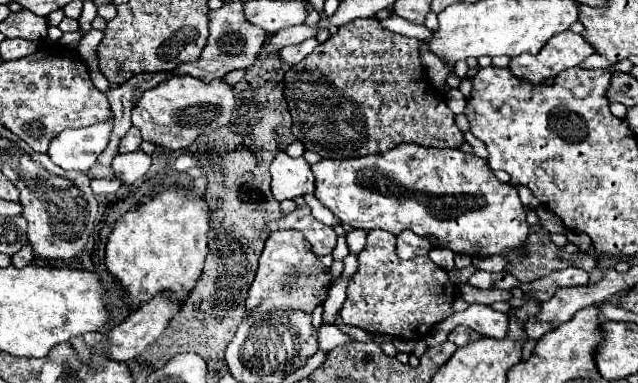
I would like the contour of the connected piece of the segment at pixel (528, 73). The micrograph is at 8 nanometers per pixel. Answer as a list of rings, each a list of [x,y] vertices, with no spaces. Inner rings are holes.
[[[565,30],[553,36],[553,40],[549,40],[549,44],[545,44],[545,48],[541,48],[537,56],[525,54],[511,58],[509,70],[519,80],[541,84],[543,80],[553,78],[567,68],[579,66],[591,54],[593,48],[589,48],[589,44],[585,44],[585,40],[579,34]]]

